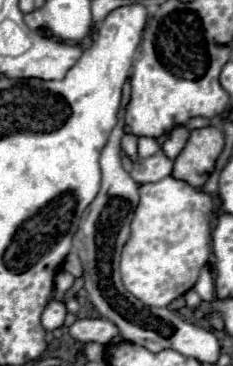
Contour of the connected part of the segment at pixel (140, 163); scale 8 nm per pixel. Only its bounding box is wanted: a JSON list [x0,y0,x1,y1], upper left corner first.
[130,152,172,184]

